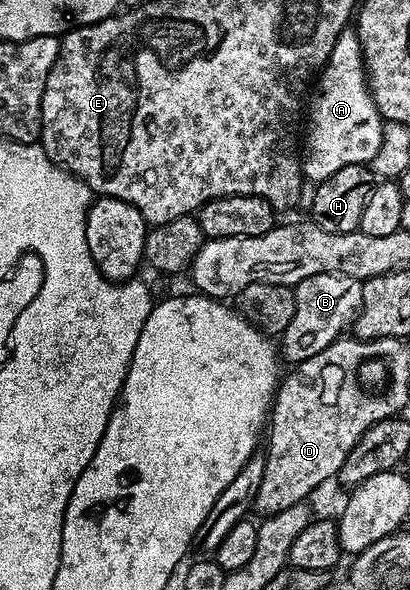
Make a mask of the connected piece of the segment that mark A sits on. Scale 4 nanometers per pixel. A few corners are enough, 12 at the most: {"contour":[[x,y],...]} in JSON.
{"contour":[[345,29],[306,107],[309,184],[371,164],[386,121]]}

